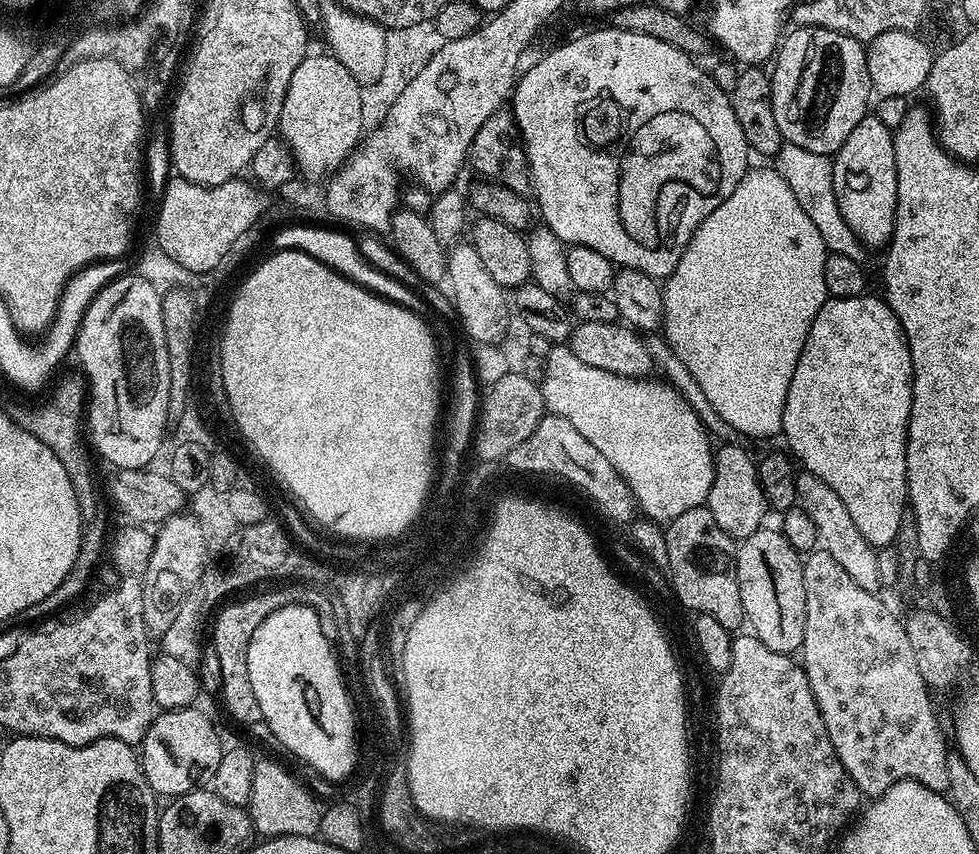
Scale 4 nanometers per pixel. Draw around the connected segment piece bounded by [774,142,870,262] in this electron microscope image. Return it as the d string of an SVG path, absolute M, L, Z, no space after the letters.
M787 142L781 143L779 152L774 157L774 167L780 177L794 190L794 198L798 198L798 206L806 210L810 222L818 226L818 234L822 234L822 242L831 254L846 254L846 258L867 261L869 249L846 226L846 218L842 218L842 210L838 210L838 198L834 198L834 170L832 160L822 154L814 154L810 150L802 150L802 146L794 146Z

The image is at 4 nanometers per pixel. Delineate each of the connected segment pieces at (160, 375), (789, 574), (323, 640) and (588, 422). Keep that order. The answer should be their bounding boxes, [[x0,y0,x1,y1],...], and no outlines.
[[74,274,170,470],[734,526,806,653],[246,604,356,781],[539,346,714,522]]

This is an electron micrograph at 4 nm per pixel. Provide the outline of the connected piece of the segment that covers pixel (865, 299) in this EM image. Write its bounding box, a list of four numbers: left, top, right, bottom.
[782,294,912,550]

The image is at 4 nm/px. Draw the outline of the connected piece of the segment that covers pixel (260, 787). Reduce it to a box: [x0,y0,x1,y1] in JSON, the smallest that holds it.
[246,759,321,838]

